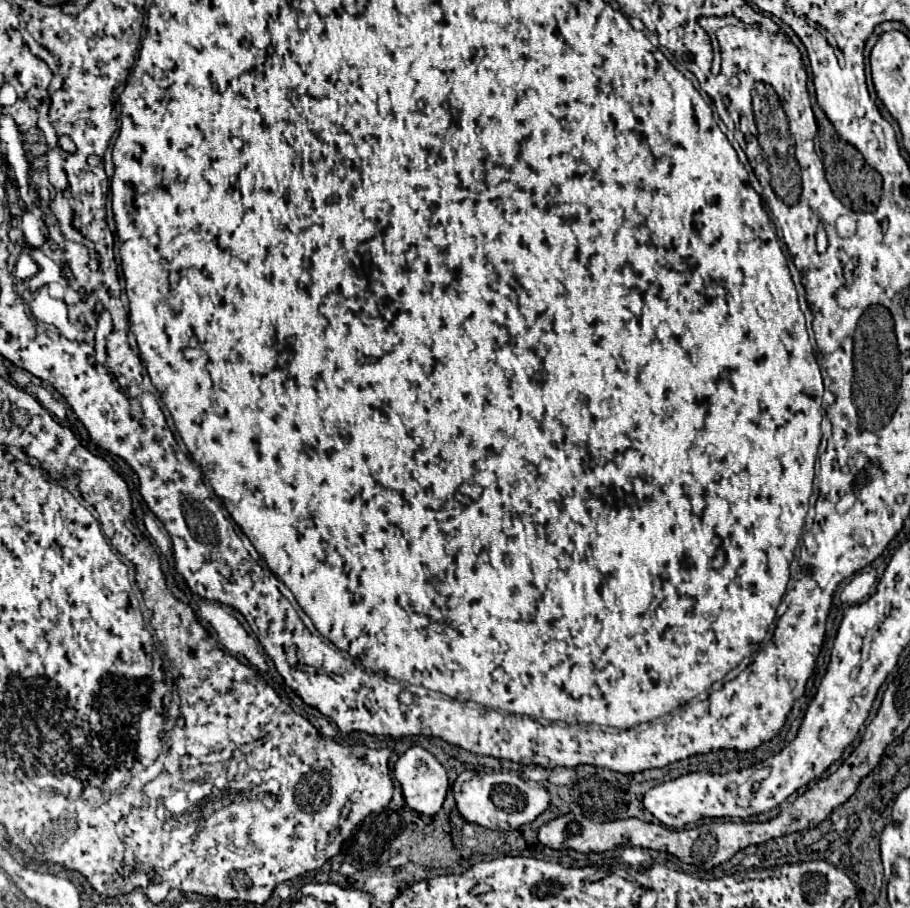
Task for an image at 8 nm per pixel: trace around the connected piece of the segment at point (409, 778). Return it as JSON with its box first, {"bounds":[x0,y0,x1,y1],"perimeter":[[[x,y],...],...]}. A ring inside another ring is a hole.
{"bounds":[394,747,448,815],"perimeter":[[[410,747],[396,761],[394,777],[398,779],[398,783],[402,787],[404,801],[410,809],[414,809],[422,815],[434,815],[440,811],[444,797],[446,797],[446,791],[448,791],[448,775],[446,775],[446,769],[436,761],[436,757],[432,753],[428,753],[422,747]]]}

